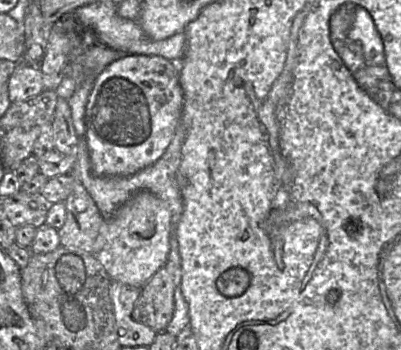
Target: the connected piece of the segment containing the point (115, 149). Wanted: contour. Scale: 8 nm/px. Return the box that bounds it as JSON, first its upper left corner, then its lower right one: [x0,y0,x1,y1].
[84,54,183,177]

